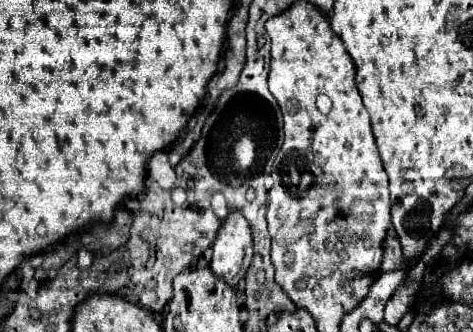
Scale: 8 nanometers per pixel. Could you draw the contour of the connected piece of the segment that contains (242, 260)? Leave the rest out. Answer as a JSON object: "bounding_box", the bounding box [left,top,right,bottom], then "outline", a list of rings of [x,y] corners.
{"bounding_box":[210,209,252,287],"outline":[[[240,209],[228,213],[214,239],[210,269],[236,287],[252,261],[252,231]]]}

